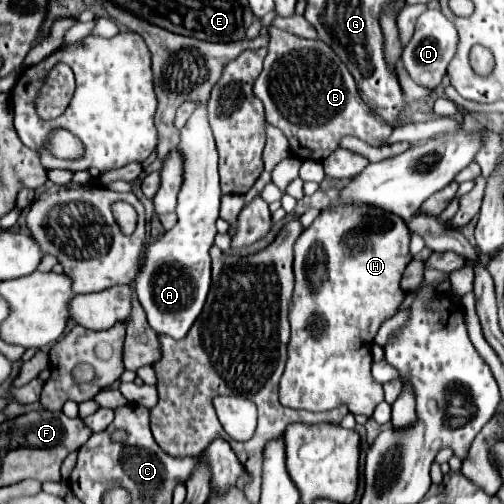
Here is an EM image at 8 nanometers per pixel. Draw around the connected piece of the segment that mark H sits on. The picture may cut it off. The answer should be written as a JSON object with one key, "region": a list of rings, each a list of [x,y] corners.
{"region":[[[337,204],[333,208],[325,208],[315,222],[303,230],[293,248],[295,288],[289,302],[291,338],[287,346],[289,358],[279,388],[283,406],[321,412],[347,404],[353,414],[373,414],[375,406],[383,400],[383,386],[371,376],[373,358],[369,346],[373,344],[381,324],[397,314],[401,302],[405,300],[405,292],[399,282],[407,262],[411,260],[409,238],[407,224],[401,218],[365,204]]]}

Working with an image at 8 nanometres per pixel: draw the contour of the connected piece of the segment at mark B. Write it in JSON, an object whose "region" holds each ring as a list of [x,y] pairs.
{"region":[[[269,28],[269,52],[265,58],[265,66],[261,76],[255,80],[253,92],[263,102],[265,108],[265,120],[273,126],[277,126],[289,140],[289,150],[299,160],[325,160],[333,150],[339,148],[339,142],[343,136],[355,136],[371,146],[383,146],[385,140],[391,136],[393,126],[383,122],[379,114],[373,112],[371,106],[367,106],[359,90],[355,86],[353,76],[349,74],[347,66],[333,54],[333,50],[321,42],[321,40],[305,40],[295,34],[289,34],[285,30]]]}

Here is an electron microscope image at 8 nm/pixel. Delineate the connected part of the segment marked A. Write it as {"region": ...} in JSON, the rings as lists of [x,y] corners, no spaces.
{"region":[[[197,102],[195,112],[187,120],[187,124],[181,128],[181,142],[177,148],[181,150],[181,156],[183,156],[183,176],[185,176],[185,182],[181,184],[181,192],[179,192],[179,204],[176,208],[179,222],[173,226],[173,230],[166,231],[161,240],[149,244],[145,258],[141,262],[141,268],[137,272],[137,278],[135,278],[135,292],[137,292],[141,306],[147,312],[147,320],[153,326],[153,330],[157,334],[169,334],[171,338],[181,340],[185,338],[191,324],[201,314],[209,286],[211,286],[209,248],[213,246],[213,238],[217,234],[215,220],[219,218],[219,202],[221,202],[221,188],[219,188],[219,174],[217,174],[217,148],[215,148],[215,140],[213,140],[209,122],[207,122],[205,104]]]}

